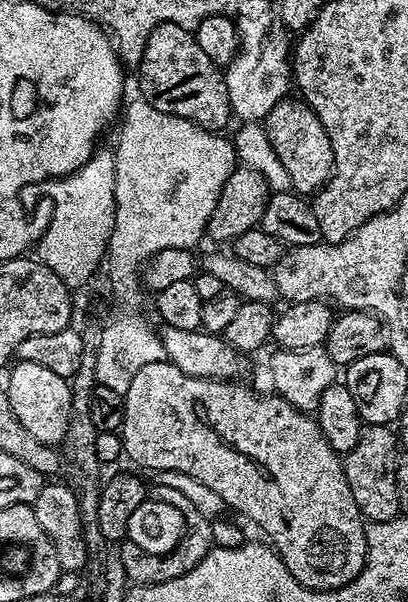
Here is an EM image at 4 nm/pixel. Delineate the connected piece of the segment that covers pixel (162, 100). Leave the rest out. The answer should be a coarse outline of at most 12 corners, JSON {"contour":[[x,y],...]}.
{"contour":[[187,27],[152,28],[136,73],[160,112],[232,122],[223,71]]}

